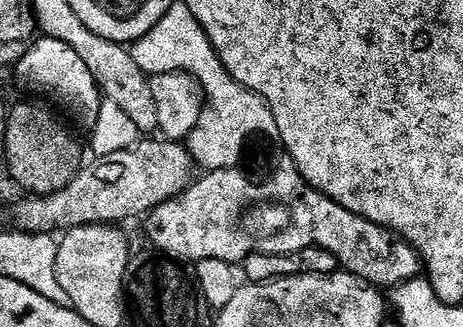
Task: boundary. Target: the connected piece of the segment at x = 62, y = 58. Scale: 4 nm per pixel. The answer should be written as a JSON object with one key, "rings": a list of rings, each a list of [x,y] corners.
{"rings":[[[41,35],[39,39],[31,41],[32,49],[16,64],[16,76],[20,79],[21,86],[28,92],[45,96],[40,97],[45,101],[53,100],[48,102],[57,109],[65,108],[76,120],[96,121],[100,117],[102,93],[86,62],[82,62],[82,58],[78,58],[78,54],[70,50],[66,42],[58,42],[45,35]]]}

